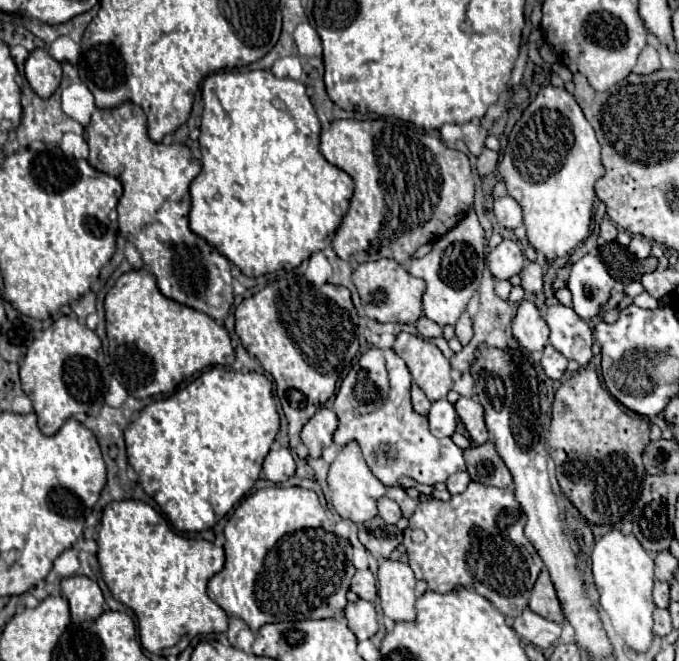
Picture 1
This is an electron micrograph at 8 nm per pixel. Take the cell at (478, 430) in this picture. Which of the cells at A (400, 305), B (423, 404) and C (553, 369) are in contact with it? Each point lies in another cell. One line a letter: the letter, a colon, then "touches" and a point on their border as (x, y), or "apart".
A: apart
B: apart
C: apart

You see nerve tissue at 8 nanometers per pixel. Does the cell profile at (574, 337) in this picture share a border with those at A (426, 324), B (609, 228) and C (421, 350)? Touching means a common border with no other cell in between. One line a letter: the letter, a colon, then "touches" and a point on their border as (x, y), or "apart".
A: apart
B: apart
C: apart

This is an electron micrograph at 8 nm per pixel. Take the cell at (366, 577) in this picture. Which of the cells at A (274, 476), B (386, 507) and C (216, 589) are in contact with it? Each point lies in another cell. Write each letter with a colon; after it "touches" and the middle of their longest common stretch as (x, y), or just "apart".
A: apart
B: apart
C: touches (352, 578)

